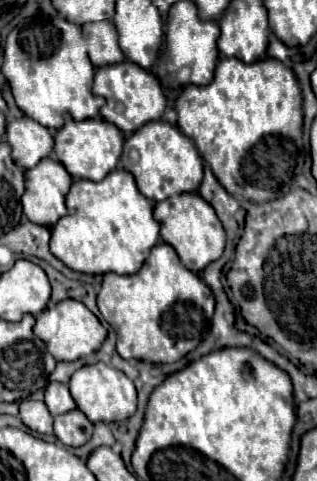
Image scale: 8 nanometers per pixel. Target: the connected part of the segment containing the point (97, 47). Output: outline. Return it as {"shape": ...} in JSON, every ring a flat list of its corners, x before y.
{"shape":[[102,20,84,24,82,34,88,42,88,56,96,68,124,60,124,54,118,48,118,32,114,28,114,22]]}

